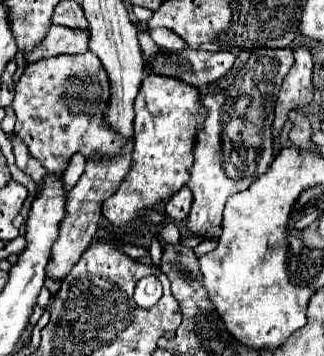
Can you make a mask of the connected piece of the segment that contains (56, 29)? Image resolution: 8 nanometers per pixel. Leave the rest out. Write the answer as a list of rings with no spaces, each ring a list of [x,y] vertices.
[[[53,25],[43,37],[43,43],[39,43],[39,47],[35,47],[31,55],[27,55],[27,65],[61,53],[83,53],[87,51],[87,41],[89,41],[87,35],[89,31],[75,31],[69,27]]]

